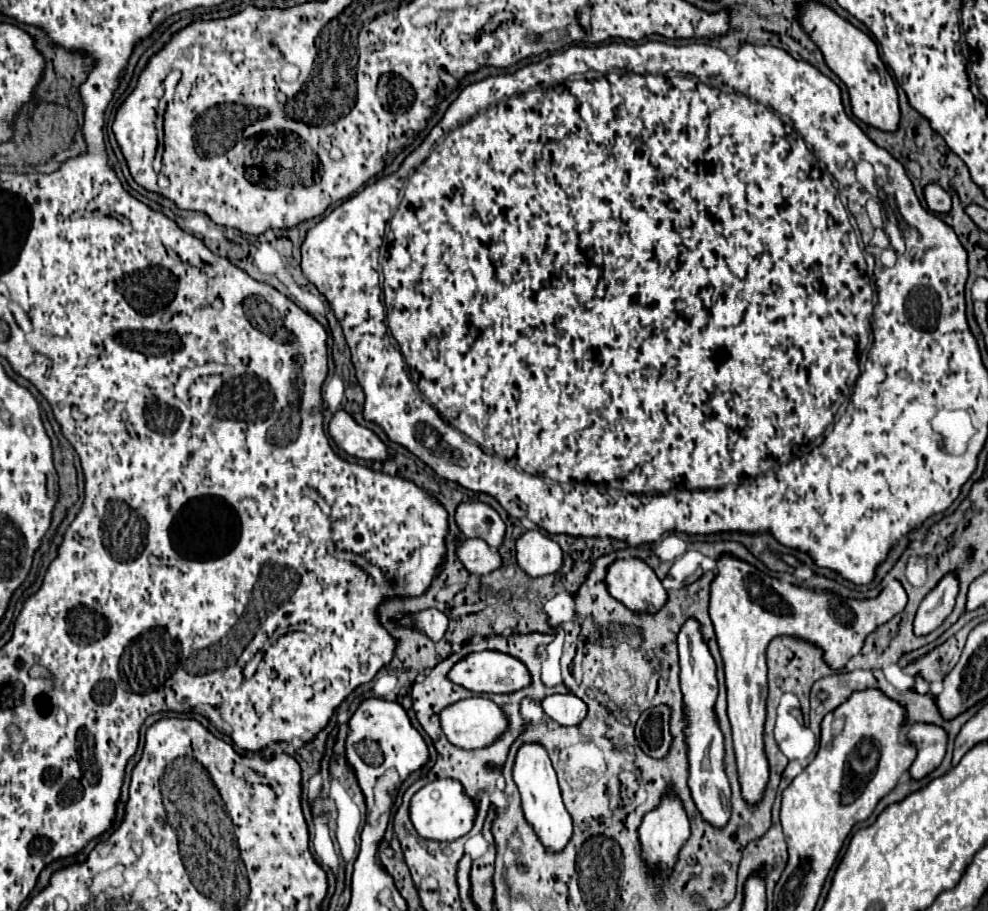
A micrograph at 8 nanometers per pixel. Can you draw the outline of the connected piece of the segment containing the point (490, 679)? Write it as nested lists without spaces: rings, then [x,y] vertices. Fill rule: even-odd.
[[[479,651],[479,653],[465,655],[451,667],[451,671],[447,673],[447,679],[473,693],[513,693],[531,683],[531,677],[525,665],[519,659],[499,651]]]

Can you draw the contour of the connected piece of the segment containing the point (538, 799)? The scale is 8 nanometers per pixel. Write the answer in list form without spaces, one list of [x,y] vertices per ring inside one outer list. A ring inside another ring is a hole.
[[[523,743],[519,747],[519,751],[515,755],[515,765],[513,765],[513,781],[517,783],[519,793],[521,793],[521,805],[523,805],[525,819],[539,835],[545,849],[549,849],[549,851],[563,849],[573,833],[573,825],[571,825],[569,813],[563,807],[561,791],[559,791],[557,777],[551,767],[549,755],[541,743]]]

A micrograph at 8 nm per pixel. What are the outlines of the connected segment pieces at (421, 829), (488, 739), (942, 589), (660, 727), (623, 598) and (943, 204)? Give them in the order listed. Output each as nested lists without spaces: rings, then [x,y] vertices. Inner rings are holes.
[[[437,779],[421,787],[413,797],[409,805],[409,819],[415,827],[415,831],[433,841],[455,841],[463,837],[471,827],[475,819],[475,805],[471,799],[463,793],[463,787],[459,781],[453,779]]]
[[[469,697],[469,699],[461,699],[461,701],[455,701],[443,707],[439,713],[439,723],[441,723],[441,731],[447,737],[447,741],[461,749],[477,749],[477,747],[489,745],[507,727],[505,715],[499,711],[499,707],[493,701],[485,697]]]
[[[949,571],[935,589],[921,601],[921,607],[915,615],[915,633],[927,635],[937,629],[945,617],[953,611],[955,597],[959,593],[959,577],[957,571]]]
[[[655,705],[641,713],[635,727],[635,739],[643,753],[655,759],[667,757],[673,743],[669,723],[671,723],[669,705]]]
[[[637,557],[613,561],[605,573],[605,585],[609,595],[631,611],[655,613],[667,601],[667,593],[655,571]]]
[[[925,185],[923,187],[923,195],[925,195],[925,201],[927,201],[927,207],[933,213],[947,213],[951,209],[951,197],[941,187]]]

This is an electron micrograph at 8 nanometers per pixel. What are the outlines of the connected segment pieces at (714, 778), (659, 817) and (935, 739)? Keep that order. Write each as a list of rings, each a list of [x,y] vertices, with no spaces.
[[[689,617],[679,635],[679,665],[681,665],[681,693],[687,709],[687,745],[689,745],[689,789],[691,797],[705,817],[715,827],[723,827],[731,815],[731,787],[723,769],[723,733],[715,721],[713,705],[717,697],[717,677],[715,661],[709,653],[707,643],[703,641],[699,621]]]
[[[667,791],[661,797],[659,805],[643,817],[643,823],[639,827],[639,841],[643,845],[643,857],[647,861],[651,861],[653,865],[659,865],[669,871],[671,865],[675,863],[675,853],[681,849],[681,845],[683,845],[683,841],[687,841],[687,837],[689,837],[689,819],[687,819],[683,801],[677,795],[673,795],[671,791]]]
[[[911,723],[907,739],[917,747],[917,759],[909,769],[913,779],[921,779],[939,767],[947,747],[947,731],[943,727],[933,723]]]

